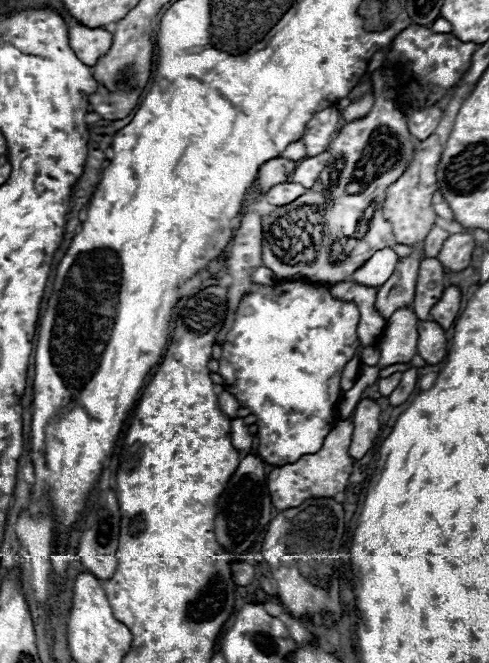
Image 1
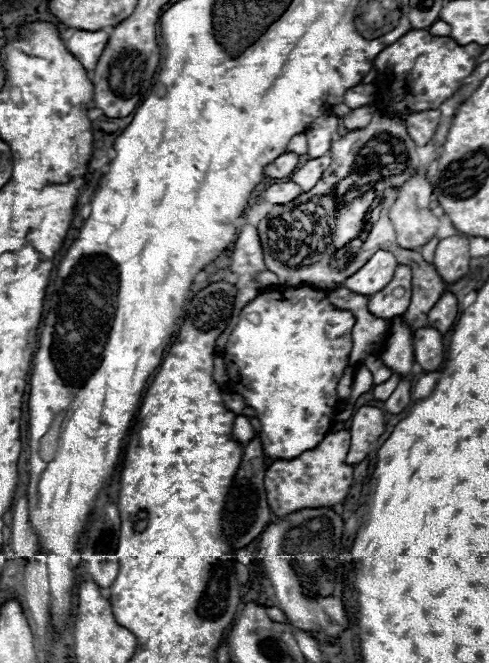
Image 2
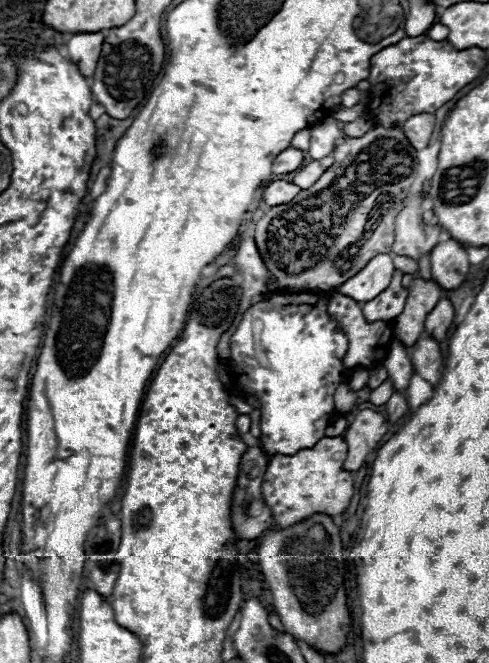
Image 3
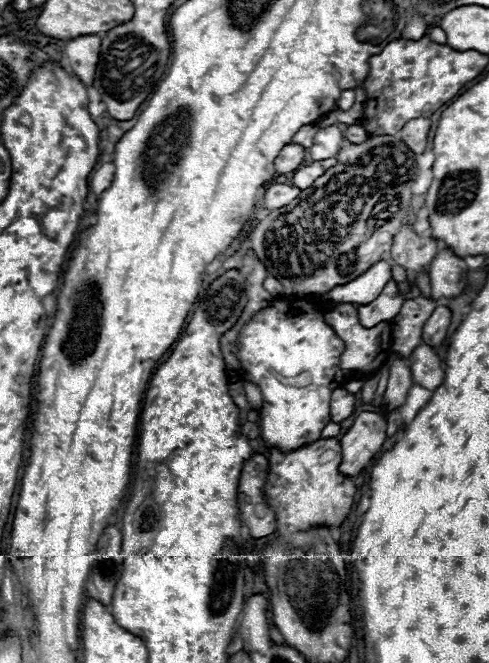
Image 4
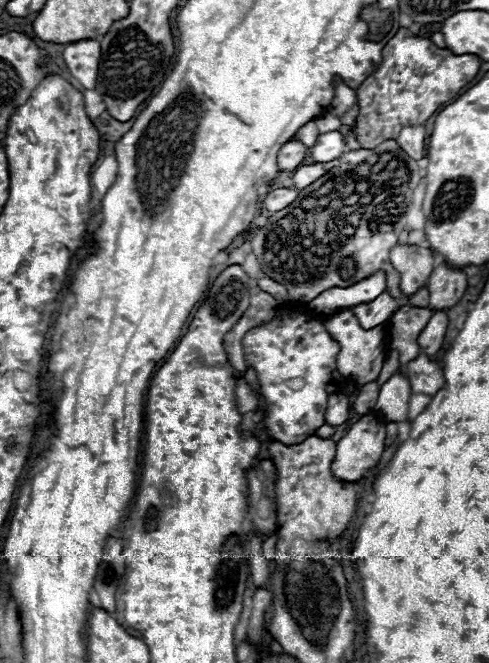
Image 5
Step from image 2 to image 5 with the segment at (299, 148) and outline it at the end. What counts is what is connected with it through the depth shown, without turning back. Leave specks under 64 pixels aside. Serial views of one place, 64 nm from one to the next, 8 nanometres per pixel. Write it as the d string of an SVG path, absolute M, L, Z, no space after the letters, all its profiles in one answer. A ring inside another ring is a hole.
M310 120L308 124L304 124L298 132L296 132L296 136L294 136L296 140L300 140L300 142L304 142L308 148L316 142L316 138L318 138L318 130L316 130L316 120Z

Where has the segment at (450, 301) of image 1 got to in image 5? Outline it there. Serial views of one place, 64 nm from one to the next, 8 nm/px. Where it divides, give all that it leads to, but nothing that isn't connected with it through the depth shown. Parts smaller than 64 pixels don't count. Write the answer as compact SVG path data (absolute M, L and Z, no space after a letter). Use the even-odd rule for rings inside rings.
M434 312L430 322L426 324L426 328L418 336L420 352L424 352L428 358L434 360L438 350L440 350L440 346L442 346L442 340L444 340L444 334L446 334L446 326L448 326L446 312Z

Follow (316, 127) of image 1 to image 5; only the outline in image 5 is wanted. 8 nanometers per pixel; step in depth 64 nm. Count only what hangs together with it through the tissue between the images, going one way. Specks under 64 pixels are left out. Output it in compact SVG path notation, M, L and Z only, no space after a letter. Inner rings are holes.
M340 132L320 134L318 140L316 140L316 144L310 150L312 150L314 162L330 162L330 160L336 160L336 158L340 158L346 152L344 136Z

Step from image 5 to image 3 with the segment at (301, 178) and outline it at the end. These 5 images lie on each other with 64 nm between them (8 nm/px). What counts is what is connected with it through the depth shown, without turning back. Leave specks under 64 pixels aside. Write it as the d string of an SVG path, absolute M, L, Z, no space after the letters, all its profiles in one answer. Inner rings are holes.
M326 156L324 160L314 160L314 162L302 166L300 170L296 170L292 182L296 186L300 186L302 190L308 190L326 172L326 168L330 168L332 164L334 164L334 158L332 156Z

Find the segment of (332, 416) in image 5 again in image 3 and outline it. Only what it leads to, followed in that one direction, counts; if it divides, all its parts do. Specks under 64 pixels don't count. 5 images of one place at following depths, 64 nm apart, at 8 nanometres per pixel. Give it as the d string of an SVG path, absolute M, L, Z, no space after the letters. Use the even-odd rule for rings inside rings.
M340 384L334 392L334 410L340 416L346 416L352 412L354 404L356 404L356 394L348 388L348 384Z

